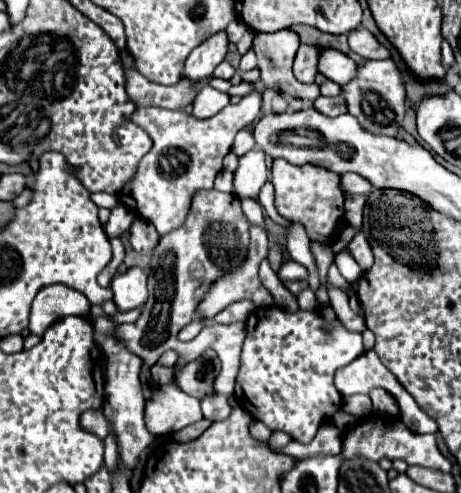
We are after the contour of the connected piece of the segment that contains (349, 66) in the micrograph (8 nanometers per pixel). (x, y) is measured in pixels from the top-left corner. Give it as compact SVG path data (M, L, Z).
M321 48L321 50L323 50L323 54L319 54L319 72L325 78L329 78L341 86L345 82L349 82L351 78L355 78L357 64L349 56L341 54L335 48Z

